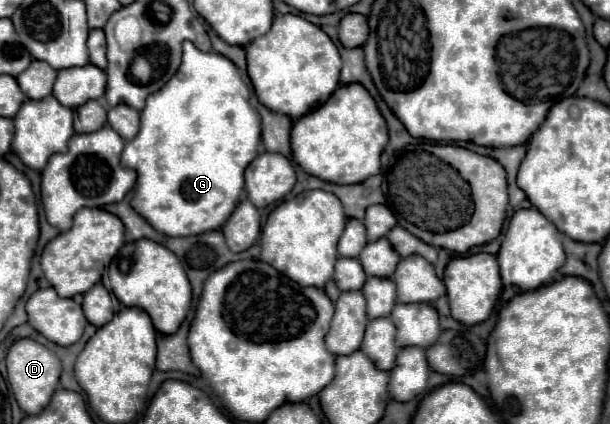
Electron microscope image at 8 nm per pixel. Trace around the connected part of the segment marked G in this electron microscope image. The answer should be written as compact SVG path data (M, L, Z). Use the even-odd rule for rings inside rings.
M183 42L183 64L177 74L157 92L149 94L141 110L139 134L125 144L121 166L137 172L135 198L131 206L161 234L193 236L219 230L239 202L245 166L257 156L261 140L261 116L249 104L249 88L243 84L237 66L217 52L201 52Z

